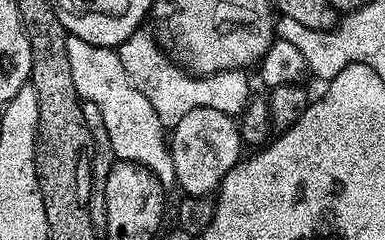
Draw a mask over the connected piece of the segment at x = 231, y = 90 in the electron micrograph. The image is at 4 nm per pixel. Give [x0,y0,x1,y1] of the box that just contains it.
[117,27,251,128]

